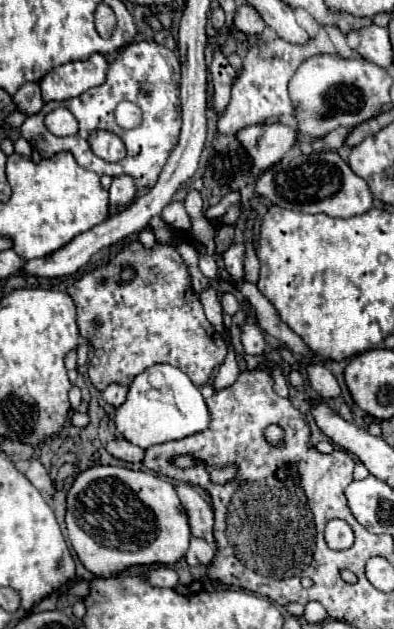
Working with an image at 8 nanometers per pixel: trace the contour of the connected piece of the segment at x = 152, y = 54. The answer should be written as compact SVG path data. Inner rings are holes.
M132 42L132 44L124 46L120 50L120 54L112 62L108 62L108 76L100 88L90 88L88 92L84 92L72 100L44 102L42 110L28 116L26 122L22 124L22 128L20 128L22 136L34 148L38 148L42 158L50 158L52 154L66 150L66 152L74 154L74 158L80 166L84 166L100 176L102 174L108 174L108 176L128 174L136 180L136 186L140 192L154 188L170 152L176 146L180 126L182 126L182 120L180 120L180 62L174 64L172 58L176 62L174 52L162 44L156 44L156 42ZM122 100L130 100L136 106L140 106L144 122L138 128L124 130L116 124L114 108ZM60 106L68 108L76 116L76 120L80 124L80 130L76 136L58 138L46 130L44 116L50 110L60 108ZM98 128L110 130L124 140L124 144L126 144L126 158L124 160L110 164L110 162L104 162L102 158L98 158L96 154L92 154L92 150L88 146L88 134L92 130L98 130Z

